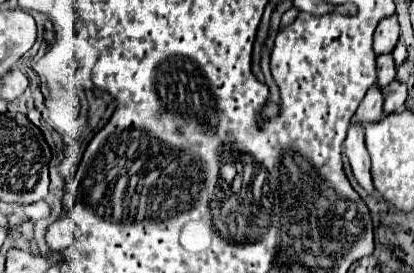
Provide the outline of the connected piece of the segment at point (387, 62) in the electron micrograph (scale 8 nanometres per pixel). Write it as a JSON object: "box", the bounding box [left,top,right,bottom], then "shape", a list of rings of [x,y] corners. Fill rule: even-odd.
{"box":[378,55,396,85],"shape":[[[380,55],[378,57],[378,85],[386,85],[390,81],[394,81],[396,77],[396,67],[394,67],[394,59],[392,55]]]}

